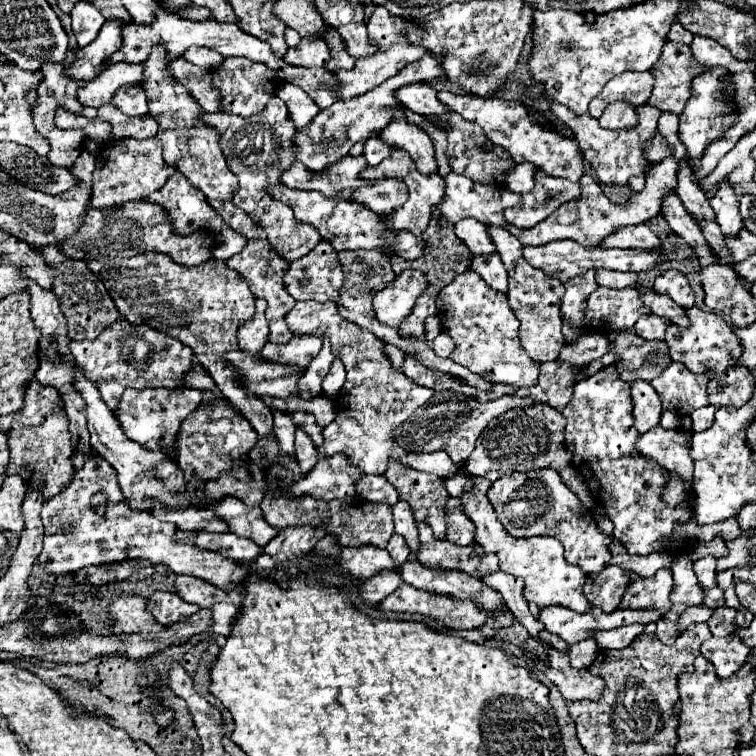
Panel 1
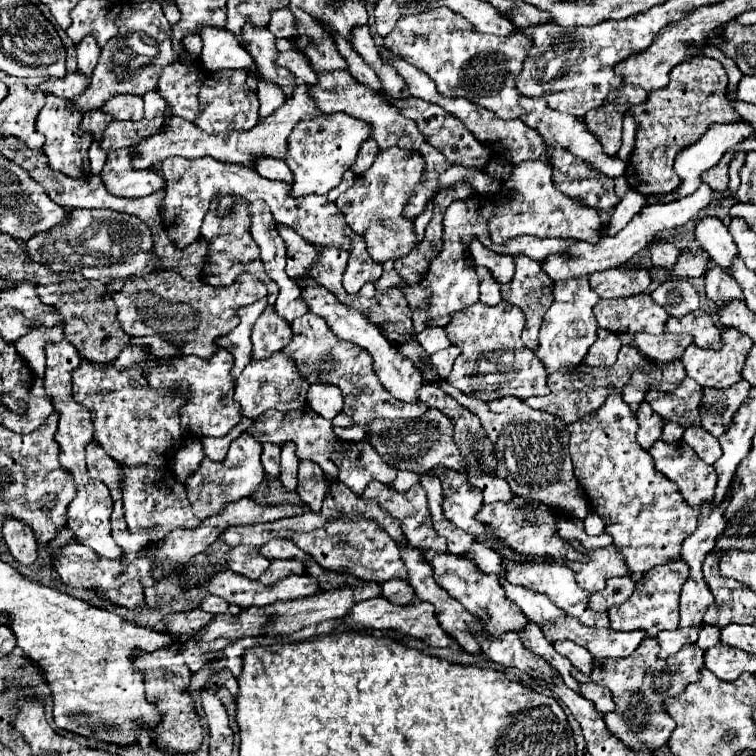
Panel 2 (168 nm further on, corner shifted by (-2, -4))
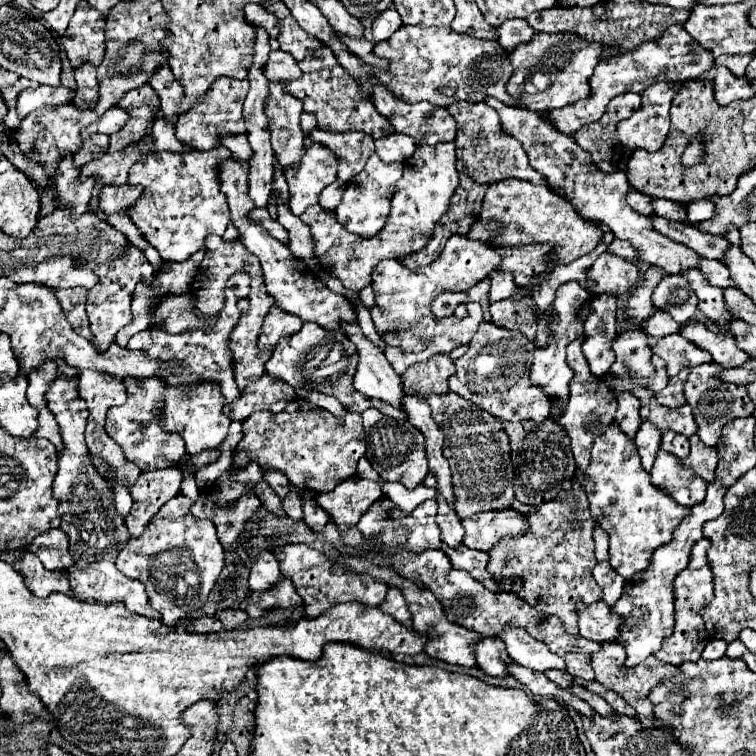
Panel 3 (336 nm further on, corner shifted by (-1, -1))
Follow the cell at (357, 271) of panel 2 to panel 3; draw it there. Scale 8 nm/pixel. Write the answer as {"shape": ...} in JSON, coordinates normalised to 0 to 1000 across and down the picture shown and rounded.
{"shape":[[[587,188],[577,193],[553,193],[545,209],[534,214],[534,233],[524,241],[524,257],[517,265],[513,292],[495,315],[471,312],[447,294],[442,283],[429,280],[423,270],[407,272],[397,291],[410,302],[415,317],[415,336],[421,349],[444,365],[455,381],[476,386],[492,373],[495,352],[508,341],[537,341],[556,333],[571,315],[577,294],[593,280],[595,262],[606,246],[603,228],[603,190]]]}

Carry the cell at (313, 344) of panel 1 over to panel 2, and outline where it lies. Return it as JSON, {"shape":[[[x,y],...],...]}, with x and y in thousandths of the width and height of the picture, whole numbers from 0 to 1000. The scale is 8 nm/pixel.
{"shape":[[[374,464],[361,467],[353,475],[332,478],[321,493],[313,499],[313,512],[311,512],[311,525],[319,533],[319,546],[321,552],[343,552],[353,541],[366,541],[366,544],[388,544],[403,536],[406,530],[406,515],[409,504],[398,499],[393,491],[393,483],[382,470]]]}

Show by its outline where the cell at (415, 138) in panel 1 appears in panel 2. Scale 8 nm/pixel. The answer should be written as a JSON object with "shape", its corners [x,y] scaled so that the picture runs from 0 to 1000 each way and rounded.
{"shape":[[[430,97],[430,99],[419,99],[419,102],[422,102],[422,107],[409,115],[409,123],[419,134],[422,144],[427,149],[454,147],[454,149],[462,149],[462,152],[467,152],[472,157],[480,157],[488,165],[493,165],[491,184],[499,187],[499,192],[501,192],[504,200],[509,200],[515,194],[554,197],[562,189],[562,179],[552,171],[549,160],[541,160],[538,155],[533,155],[530,144],[520,142],[515,134],[509,134],[509,128],[501,128],[485,112],[470,107],[462,97]]]}

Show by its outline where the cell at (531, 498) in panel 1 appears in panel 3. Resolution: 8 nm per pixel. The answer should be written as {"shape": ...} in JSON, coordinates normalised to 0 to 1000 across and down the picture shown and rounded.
{"shape":[[[661,675],[624,680],[624,685],[611,688],[611,696],[616,701],[611,720],[646,730],[661,712],[693,706],[693,701],[698,701],[698,688],[685,675]]]}

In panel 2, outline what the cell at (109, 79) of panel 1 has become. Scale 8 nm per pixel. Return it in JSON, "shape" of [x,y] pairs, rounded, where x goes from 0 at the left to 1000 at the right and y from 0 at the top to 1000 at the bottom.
{"shape":[[[120,144],[115,149],[110,149],[110,165],[112,165],[112,176],[120,176],[126,184],[134,184],[134,176],[139,171],[139,165],[147,160],[149,155],[144,149],[139,149],[136,144]]]}

